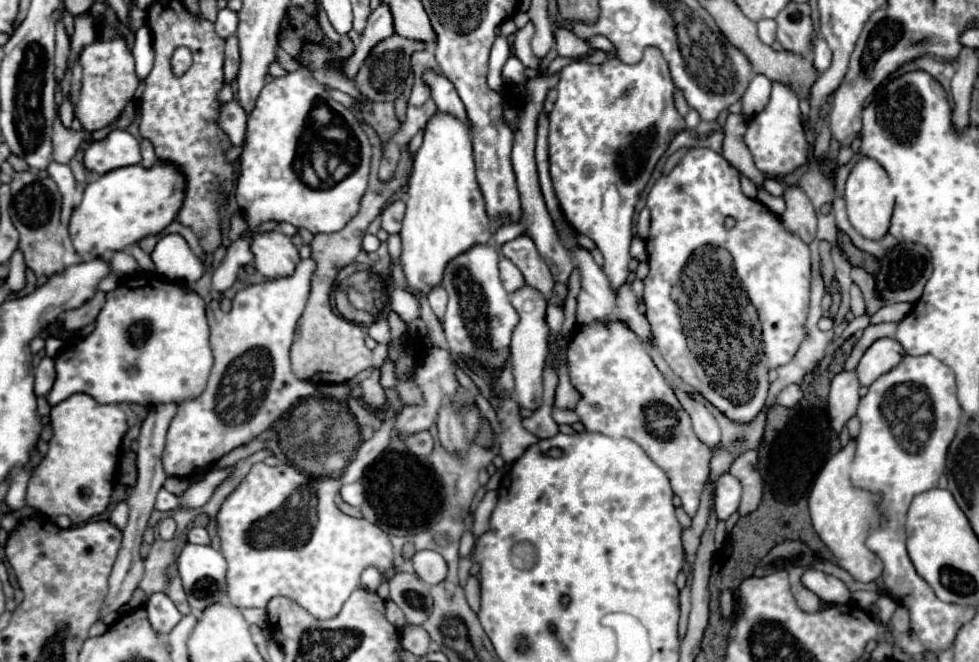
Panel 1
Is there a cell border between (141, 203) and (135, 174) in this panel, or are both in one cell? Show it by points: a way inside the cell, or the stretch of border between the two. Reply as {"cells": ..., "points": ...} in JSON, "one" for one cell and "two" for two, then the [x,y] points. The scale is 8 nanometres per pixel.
{"cells":"one","points":[[140,190]]}

